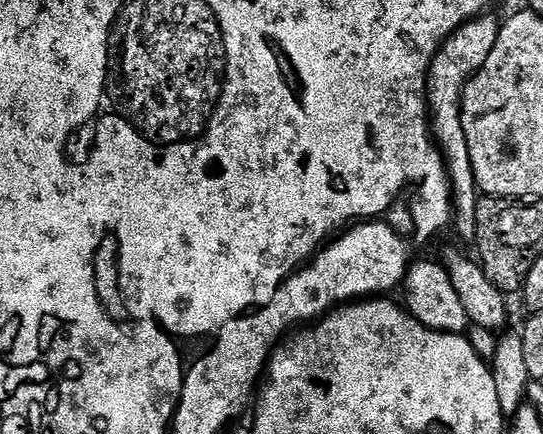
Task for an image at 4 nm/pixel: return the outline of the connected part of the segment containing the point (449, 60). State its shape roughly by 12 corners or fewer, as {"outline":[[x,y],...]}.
{"outline":[[497,20],[465,23],[432,58],[430,129],[445,158],[452,229],[472,237],[478,198],[462,130],[465,85],[497,40]]}

